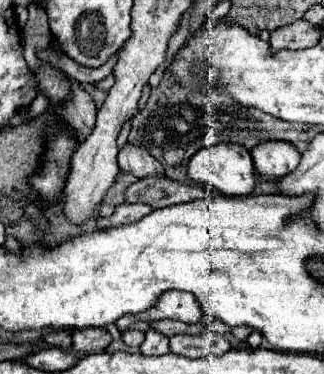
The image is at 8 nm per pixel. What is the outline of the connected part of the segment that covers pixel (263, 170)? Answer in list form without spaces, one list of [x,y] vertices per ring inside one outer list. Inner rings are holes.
[[[266,140],[250,150],[254,168],[262,180],[274,180],[292,172],[300,162],[300,152],[286,140]]]

